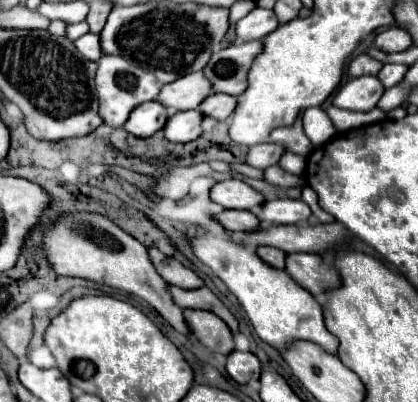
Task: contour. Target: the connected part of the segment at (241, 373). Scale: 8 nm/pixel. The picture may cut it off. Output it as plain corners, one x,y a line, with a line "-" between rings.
232,351
228,355
226,371
236,383
250,383
250,381
256,381
260,377
262,367
260,367
260,359
254,353

